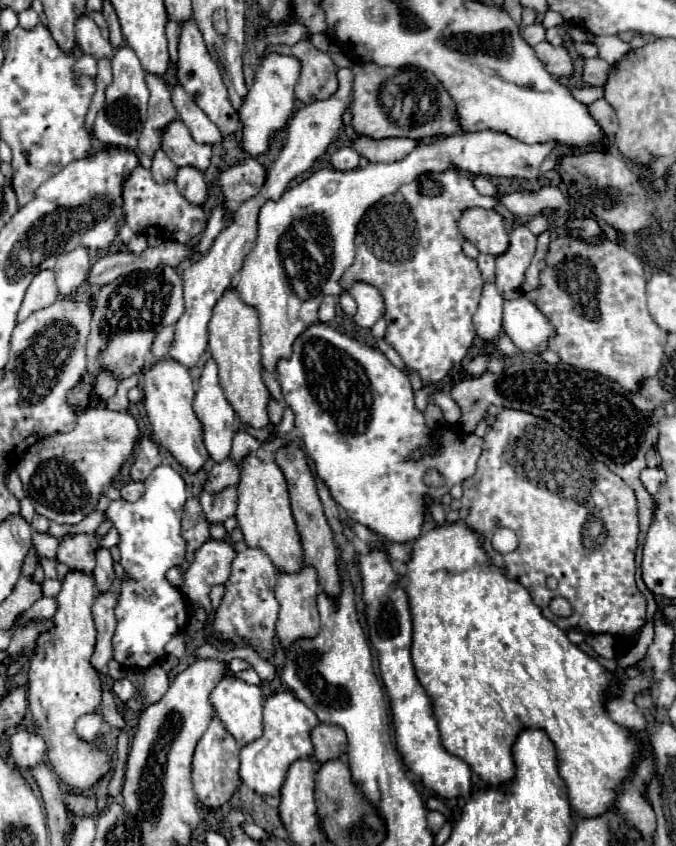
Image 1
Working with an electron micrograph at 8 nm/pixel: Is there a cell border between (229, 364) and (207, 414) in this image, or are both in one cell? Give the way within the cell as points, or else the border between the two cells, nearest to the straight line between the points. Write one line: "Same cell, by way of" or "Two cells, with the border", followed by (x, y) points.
Two cells, with the border (212, 358), (216, 361), (219, 368), (220, 386), (224, 391), (226, 400), (228, 400), (230, 406), (232, 406), (237, 414), (238, 424)

